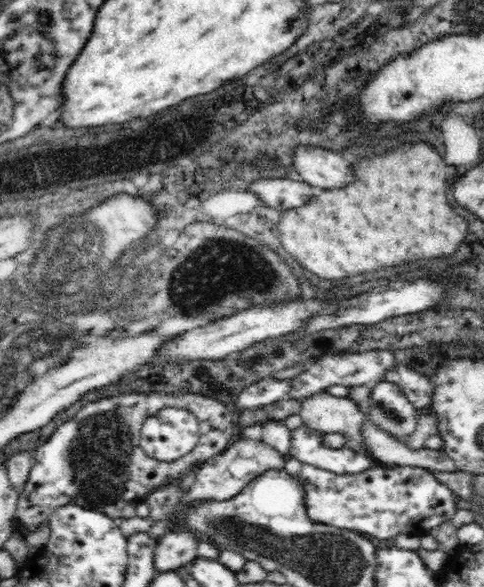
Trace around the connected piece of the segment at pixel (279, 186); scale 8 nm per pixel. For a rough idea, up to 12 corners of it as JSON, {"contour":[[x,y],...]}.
{"contour":[[262,178],[250,185],[264,204],[296,209],[317,189],[289,178]]}

